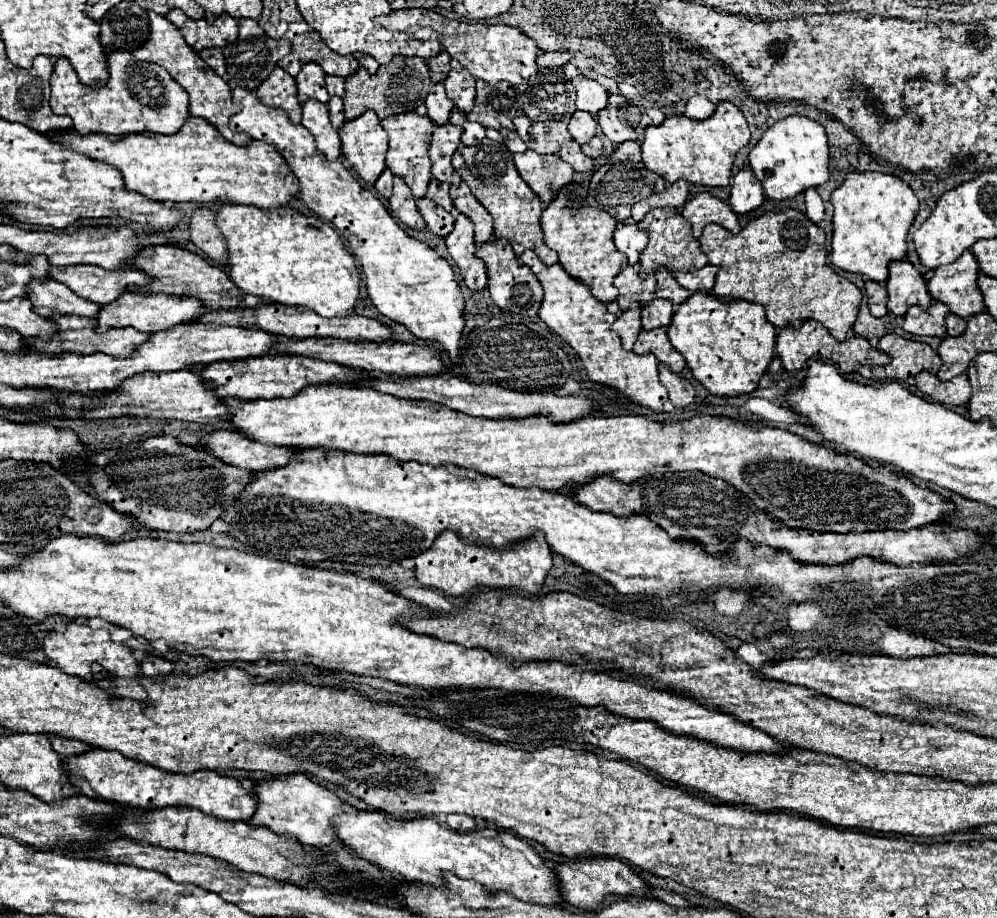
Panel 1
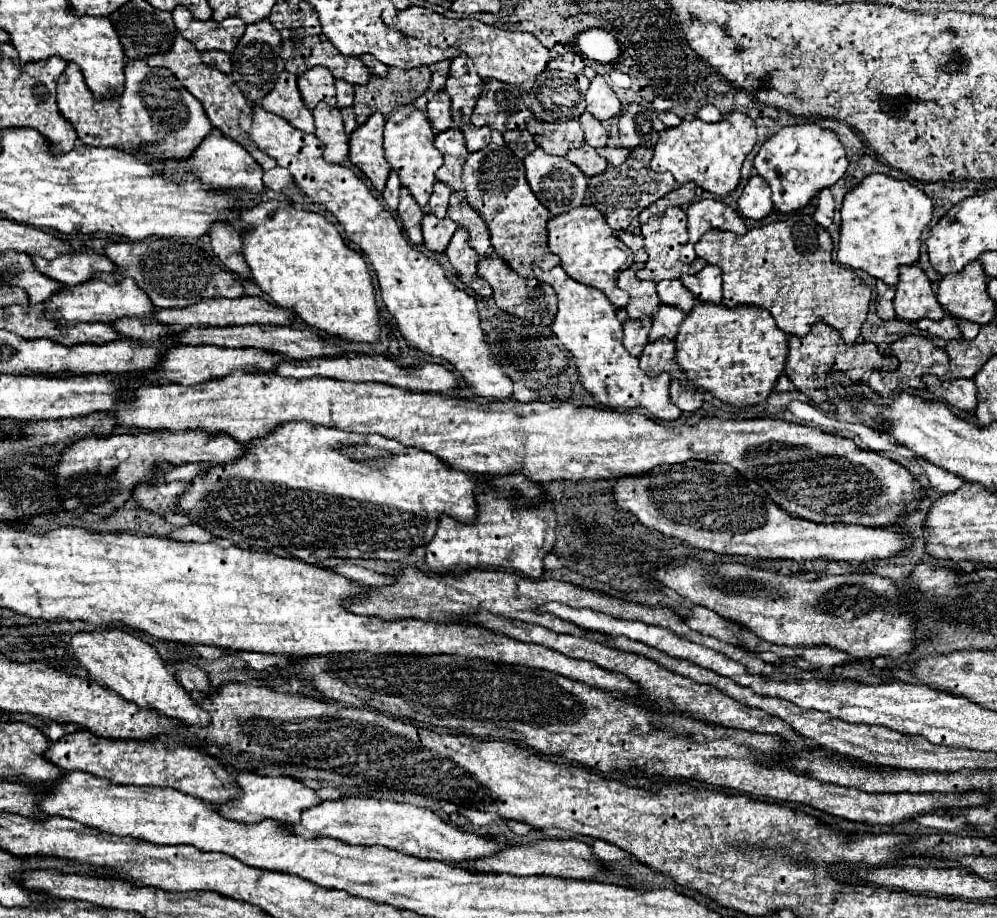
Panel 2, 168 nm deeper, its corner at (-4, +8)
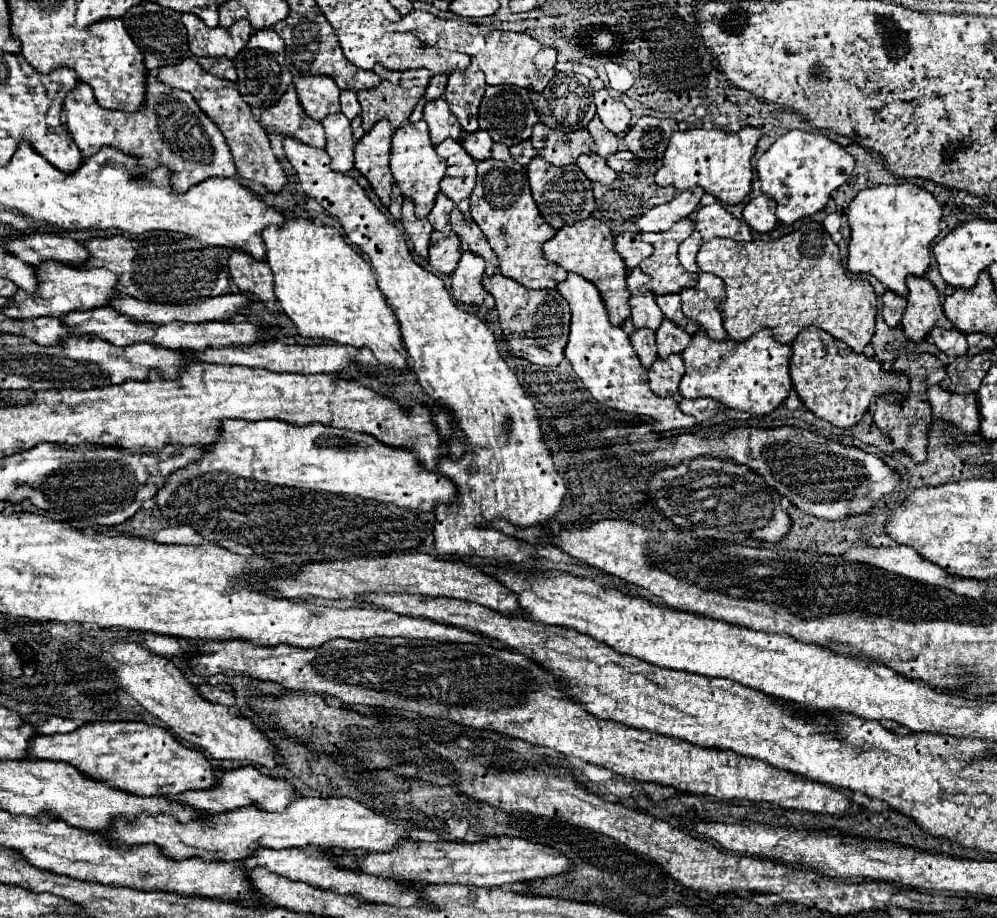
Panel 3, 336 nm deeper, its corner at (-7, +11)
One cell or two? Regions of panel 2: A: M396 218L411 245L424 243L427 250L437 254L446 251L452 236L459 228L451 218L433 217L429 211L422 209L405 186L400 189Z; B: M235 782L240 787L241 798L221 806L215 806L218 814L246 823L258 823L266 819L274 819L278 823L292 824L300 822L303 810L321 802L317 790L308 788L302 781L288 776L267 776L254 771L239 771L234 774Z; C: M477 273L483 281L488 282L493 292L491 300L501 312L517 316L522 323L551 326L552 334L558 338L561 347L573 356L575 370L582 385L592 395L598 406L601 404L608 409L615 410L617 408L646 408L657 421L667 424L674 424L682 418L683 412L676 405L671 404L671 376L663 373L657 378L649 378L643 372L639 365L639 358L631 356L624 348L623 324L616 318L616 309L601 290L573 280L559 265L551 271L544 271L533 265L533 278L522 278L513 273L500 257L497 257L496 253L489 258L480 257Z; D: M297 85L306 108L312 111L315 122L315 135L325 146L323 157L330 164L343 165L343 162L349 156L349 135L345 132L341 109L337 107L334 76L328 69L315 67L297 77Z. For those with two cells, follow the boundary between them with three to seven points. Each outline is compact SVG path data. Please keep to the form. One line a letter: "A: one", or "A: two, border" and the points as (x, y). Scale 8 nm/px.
A: two, border (425, 210), (420, 221), (423, 242)
B: one
C: two, border (533, 277), (535, 276), (541, 281), (546, 282), (555, 291), (557, 310), (551, 325)
D: two, border (336, 107), (321, 101), (312, 111)

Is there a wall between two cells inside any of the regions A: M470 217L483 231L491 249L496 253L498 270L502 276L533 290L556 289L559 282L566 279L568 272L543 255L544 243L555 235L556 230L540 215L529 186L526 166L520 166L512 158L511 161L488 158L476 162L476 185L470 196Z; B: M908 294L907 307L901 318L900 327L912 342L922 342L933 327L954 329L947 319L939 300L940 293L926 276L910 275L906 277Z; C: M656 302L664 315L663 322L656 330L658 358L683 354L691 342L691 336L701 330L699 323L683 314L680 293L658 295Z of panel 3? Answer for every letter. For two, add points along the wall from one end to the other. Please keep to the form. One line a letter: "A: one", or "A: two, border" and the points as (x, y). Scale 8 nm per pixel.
A: one
B: one
C: two, border (664, 318), (668, 318), (679, 325), (690, 336)

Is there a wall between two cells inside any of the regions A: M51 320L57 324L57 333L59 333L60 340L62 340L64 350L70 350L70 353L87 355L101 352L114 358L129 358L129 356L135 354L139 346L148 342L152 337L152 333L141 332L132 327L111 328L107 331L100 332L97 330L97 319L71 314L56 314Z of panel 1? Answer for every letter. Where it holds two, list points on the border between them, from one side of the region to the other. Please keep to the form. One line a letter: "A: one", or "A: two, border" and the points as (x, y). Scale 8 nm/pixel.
A: one

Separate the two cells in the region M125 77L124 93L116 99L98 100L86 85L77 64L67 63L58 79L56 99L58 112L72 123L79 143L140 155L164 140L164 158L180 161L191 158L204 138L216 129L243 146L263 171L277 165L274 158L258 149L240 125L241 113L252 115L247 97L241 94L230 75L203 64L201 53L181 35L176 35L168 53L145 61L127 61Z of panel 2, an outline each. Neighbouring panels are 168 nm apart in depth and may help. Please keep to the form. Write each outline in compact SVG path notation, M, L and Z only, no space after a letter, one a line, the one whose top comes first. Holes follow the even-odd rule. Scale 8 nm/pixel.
M176 35L172 49L168 53L148 57L145 61L151 68L168 68L168 70L171 70L172 74L178 78L186 90L202 103L213 129L218 130L226 138L230 138L230 140L236 141L240 146L243 146L258 162L263 171L270 170L270 168L272 169L277 165L274 158L258 149L258 146L248 137L247 131L244 131L240 125L241 113L252 115L247 97L241 94L240 88L232 82L230 75L203 64L201 53L196 50L193 44L185 41L185 38L181 37L181 35Z
M127 61L125 77L124 93L116 99L98 100L86 85L84 75L80 73L77 64L67 63L66 69L58 79L56 99L58 112L65 121L72 123L77 141L85 146L117 148L140 155L155 147L156 142L164 140L164 158L174 158L176 161L191 158L213 129L202 103L186 90L168 68L151 68L146 61Z

